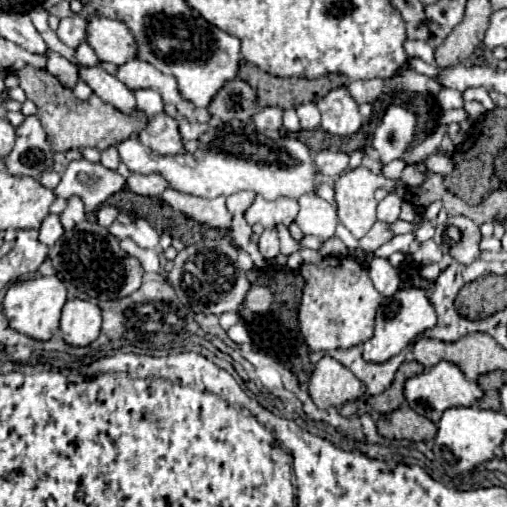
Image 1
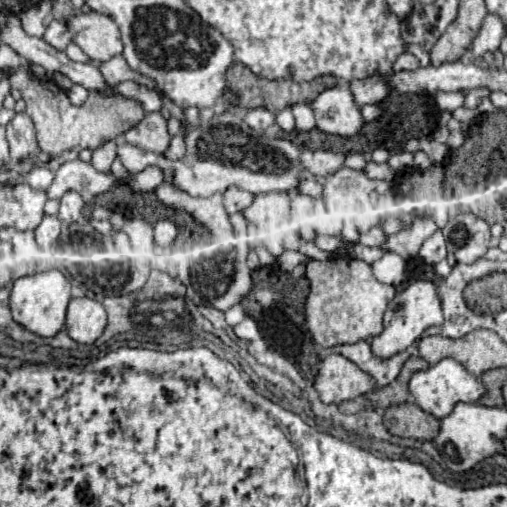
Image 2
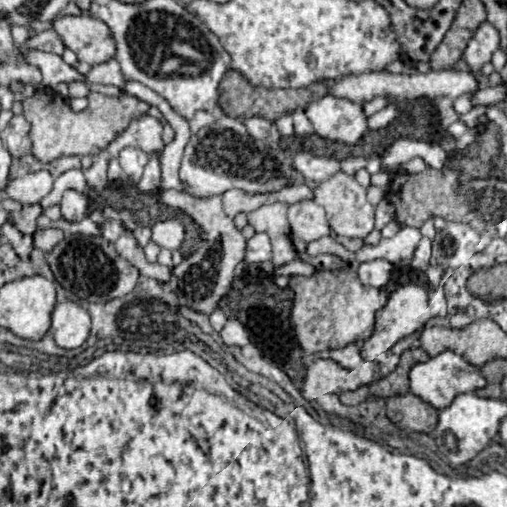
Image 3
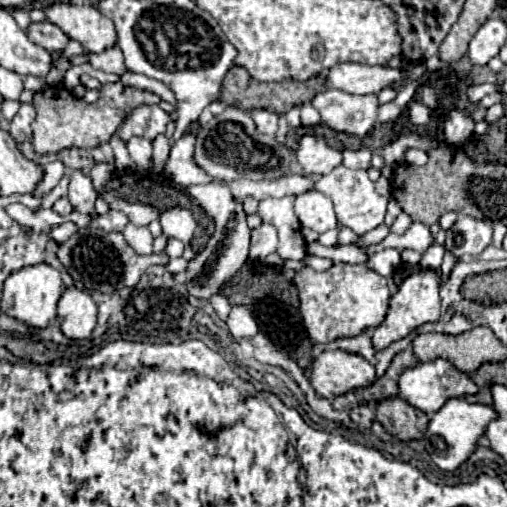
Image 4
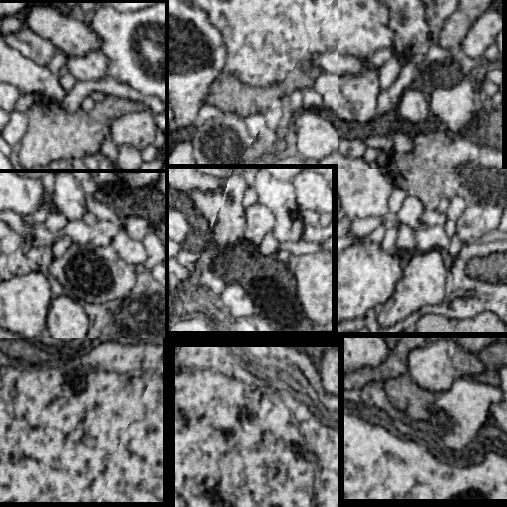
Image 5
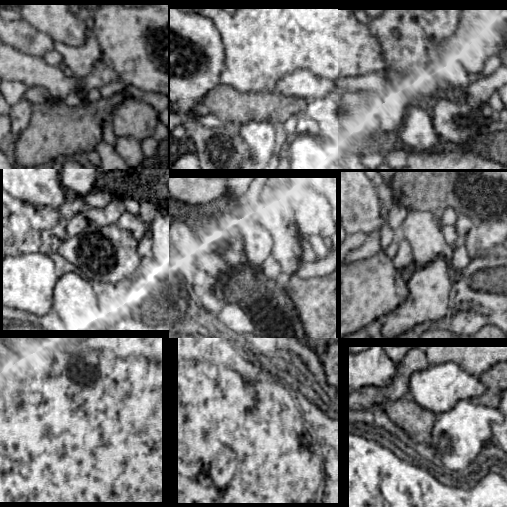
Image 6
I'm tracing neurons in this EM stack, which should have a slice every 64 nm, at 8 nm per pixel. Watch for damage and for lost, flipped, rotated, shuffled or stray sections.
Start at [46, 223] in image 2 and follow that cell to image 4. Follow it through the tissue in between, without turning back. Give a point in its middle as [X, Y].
[62, 233]

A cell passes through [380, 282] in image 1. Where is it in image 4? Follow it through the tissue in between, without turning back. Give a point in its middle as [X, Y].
[386, 262]

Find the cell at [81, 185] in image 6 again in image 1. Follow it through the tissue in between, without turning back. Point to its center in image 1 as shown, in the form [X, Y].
[75, 213]

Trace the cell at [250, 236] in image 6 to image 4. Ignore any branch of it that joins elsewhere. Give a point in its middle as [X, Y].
[265, 238]

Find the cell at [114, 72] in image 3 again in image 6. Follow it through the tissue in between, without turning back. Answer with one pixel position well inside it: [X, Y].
[80, 60]

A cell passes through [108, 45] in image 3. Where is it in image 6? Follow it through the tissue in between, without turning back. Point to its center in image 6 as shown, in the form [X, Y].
[50, 12]

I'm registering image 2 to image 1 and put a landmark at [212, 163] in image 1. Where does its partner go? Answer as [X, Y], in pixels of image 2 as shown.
[206, 164]

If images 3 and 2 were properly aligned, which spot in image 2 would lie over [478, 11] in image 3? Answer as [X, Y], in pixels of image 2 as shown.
[480, 4]

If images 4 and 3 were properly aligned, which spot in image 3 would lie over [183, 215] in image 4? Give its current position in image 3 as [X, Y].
[175, 223]

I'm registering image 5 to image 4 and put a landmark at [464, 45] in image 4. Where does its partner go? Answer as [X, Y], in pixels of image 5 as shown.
[463, 34]

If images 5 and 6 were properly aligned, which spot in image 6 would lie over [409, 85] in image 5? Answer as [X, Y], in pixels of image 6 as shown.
[411, 100]

